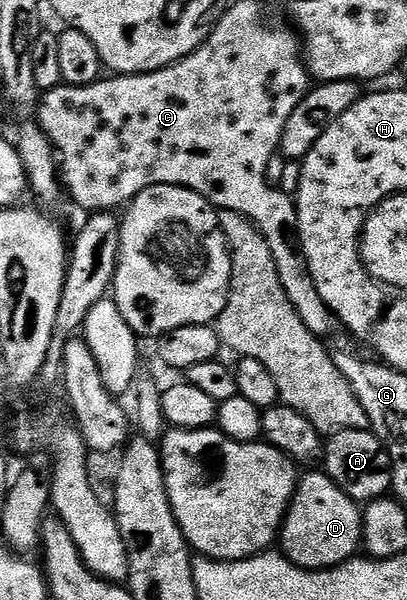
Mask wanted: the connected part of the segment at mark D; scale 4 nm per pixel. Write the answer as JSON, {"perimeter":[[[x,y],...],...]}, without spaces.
{"perimeter":[[[303,472],[280,530],[280,549],[285,557],[302,569],[331,569],[355,556],[361,543],[359,502],[353,501],[326,472]]]}

